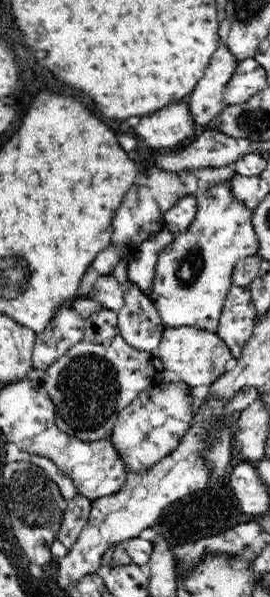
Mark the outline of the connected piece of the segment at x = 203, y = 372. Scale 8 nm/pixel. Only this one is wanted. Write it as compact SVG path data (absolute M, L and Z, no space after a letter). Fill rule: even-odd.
M166 327L160 343L160 360L164 369L173 371L180 381L189 386L211 386L218 377L225 373L225 363L233 355L227 344L216 332L196 327Z

